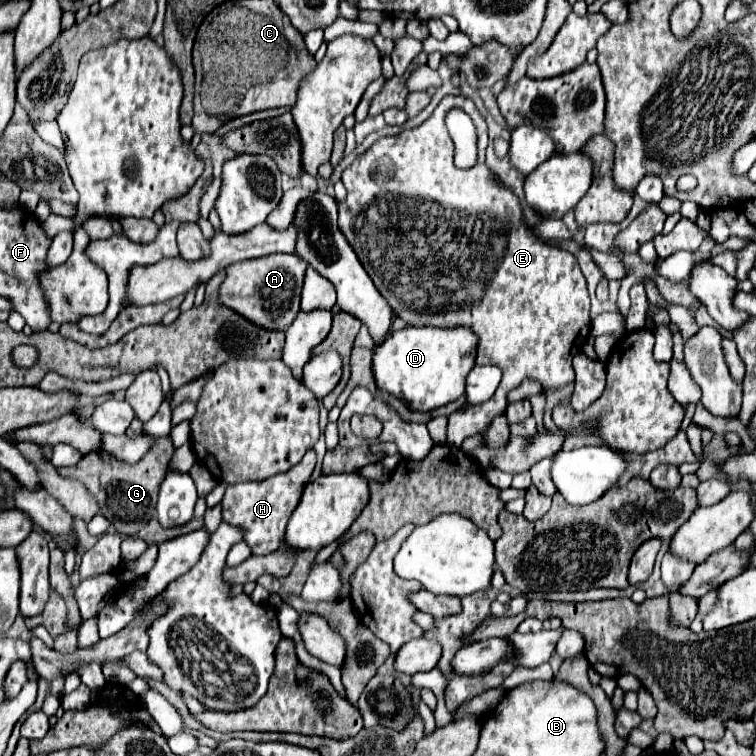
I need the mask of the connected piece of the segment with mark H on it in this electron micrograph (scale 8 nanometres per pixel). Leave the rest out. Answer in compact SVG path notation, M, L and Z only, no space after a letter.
M311 449L301 459L301 463L297 463L285 473L273 475L261 483L237 483L227 487L225 497L221 501L221 513L223 513L221 521L243 531L243 541L251 547L253 555L269 555L281 547L281 543L285 541L287 521L301 499L303 487L309 483L315 463L317 463L317 455Z

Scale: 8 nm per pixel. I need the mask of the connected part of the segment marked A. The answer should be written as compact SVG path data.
M267 255L265 259L251 259L249 263L239 261L229 267L225 267L225 279L219 287L219 303L223 307L229 307L249 323L267 329L267 331L287 331L289 325L295 321L299 311L299 297L303 287L303 275L305 275L307 263L301 261L297 255Z

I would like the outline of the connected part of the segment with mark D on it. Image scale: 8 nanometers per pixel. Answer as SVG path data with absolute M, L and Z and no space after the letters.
M407 327L403 331L393 331L393 335L389 335L387 341L375 349L375 381L383 391L405 401L409 409L433 411L465 393L465 379L475 367L477 343L479 337L467 327Z

